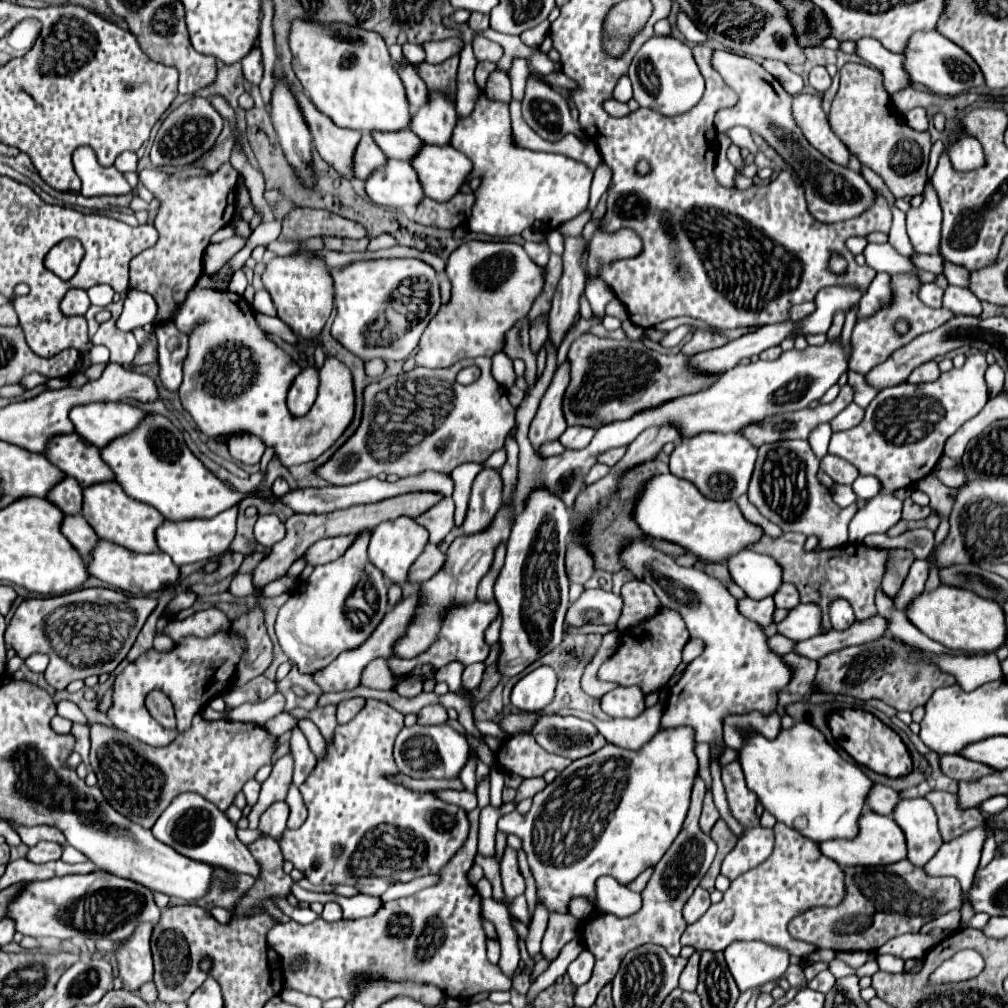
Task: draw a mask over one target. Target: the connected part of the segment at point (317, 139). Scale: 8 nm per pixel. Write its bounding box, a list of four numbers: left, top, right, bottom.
[294,88,362,178]

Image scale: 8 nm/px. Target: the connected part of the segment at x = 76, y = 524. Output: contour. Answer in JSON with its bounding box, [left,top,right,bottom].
[62,514,98,564]

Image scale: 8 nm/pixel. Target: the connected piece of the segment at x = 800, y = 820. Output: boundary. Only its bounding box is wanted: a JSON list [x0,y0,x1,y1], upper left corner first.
[738,722,874,844]

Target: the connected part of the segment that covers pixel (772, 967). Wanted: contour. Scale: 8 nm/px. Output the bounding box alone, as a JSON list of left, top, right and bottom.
[724,940,790,992]

